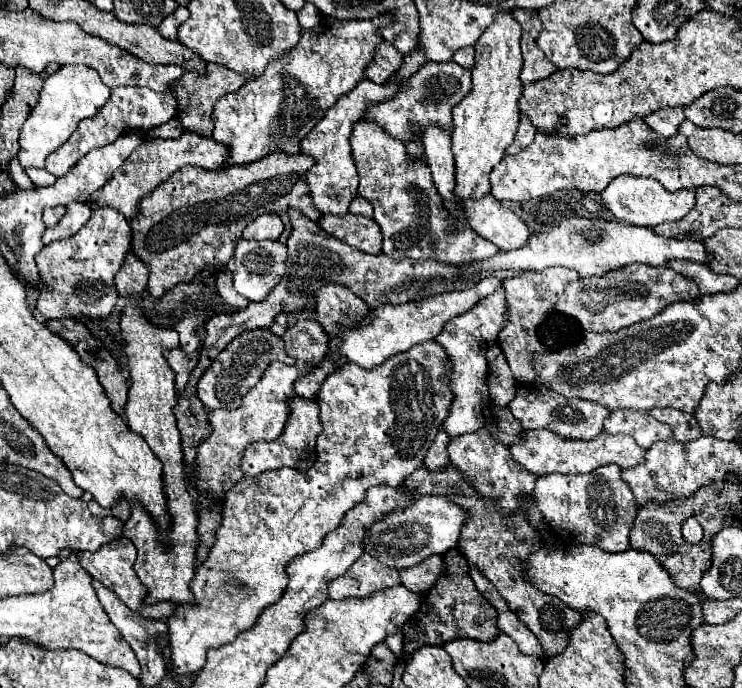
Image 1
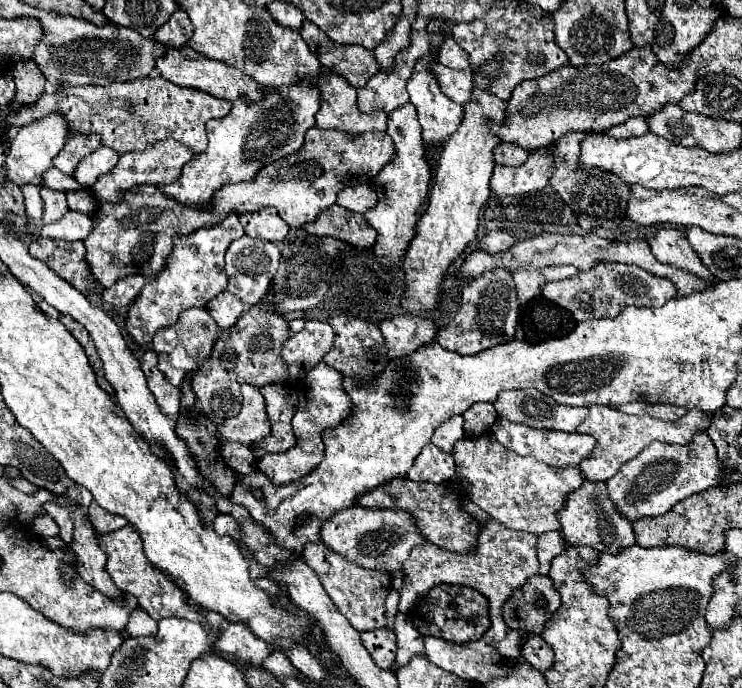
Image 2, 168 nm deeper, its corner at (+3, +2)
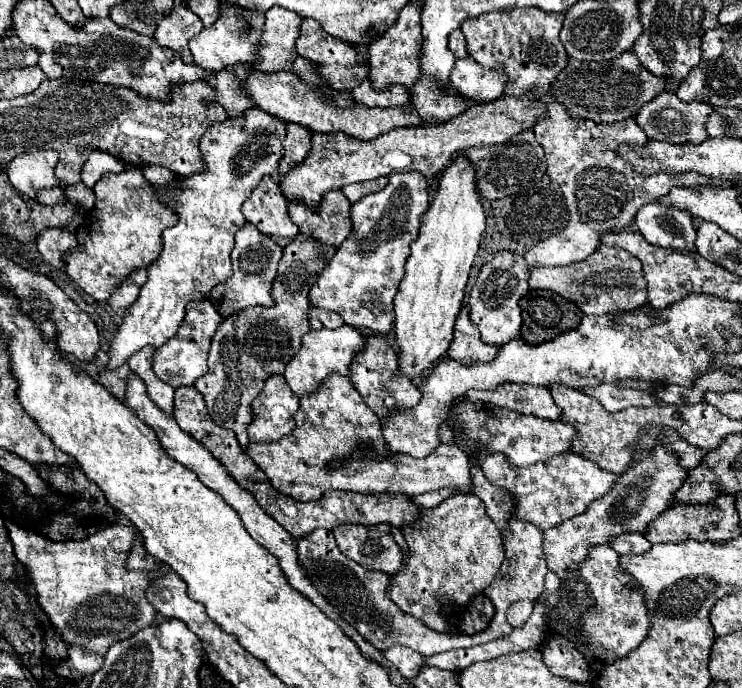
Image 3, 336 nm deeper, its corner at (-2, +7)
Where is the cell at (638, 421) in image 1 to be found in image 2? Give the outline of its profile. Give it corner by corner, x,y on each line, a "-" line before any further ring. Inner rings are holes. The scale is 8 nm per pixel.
587,404
587,418
583,420
583,426
577,428
579,434
589,434
597,440
593,452
581,460
581,470
585,474
587,480
597,480
597,482
607,482
611,476
617,474
617,470
633,460
643,448
647,448
653,440
659,442
667,442
667,444
689,444
693,440
695,434
705,432
711,426
711,416
703,410
695,410
691,408
683,418
679,418
679,422
665,422
659,418
651,418
651,416
629,416
623,412
617,412
609,406
601,406
601,404

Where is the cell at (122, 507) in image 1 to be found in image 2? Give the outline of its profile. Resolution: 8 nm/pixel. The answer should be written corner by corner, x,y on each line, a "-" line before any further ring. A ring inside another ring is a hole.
91,504
89,508
89,518
91,518
91,524
95,526
95,530
99,534
107,534
107,532
115,532
117,528
123,528
127,524
127,520
123,516
117,516
117,514
111,514
107,510
103,510
99,504

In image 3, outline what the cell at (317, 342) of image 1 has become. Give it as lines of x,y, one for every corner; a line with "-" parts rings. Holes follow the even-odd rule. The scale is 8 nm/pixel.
342,325
338,329
318,329
318,331
308,331
304,335
302,347
300,351
288,361
288,367
284,371
284,377
290,385
290,389
302,397
306,393
316,391
316,387
322,383
322,379
330,373
340,373
344,377
348,377
348,365
352,361
352,355
358,353
364,347
364,337
358,329
350,327
350,325

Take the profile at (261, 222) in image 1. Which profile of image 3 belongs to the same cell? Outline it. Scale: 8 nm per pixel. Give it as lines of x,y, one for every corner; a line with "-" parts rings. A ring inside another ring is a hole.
268,175
242,205
242,213
248,223
258,227
268,237
294,239
298,235
298,227
288,215
286,199
280,193
278,183

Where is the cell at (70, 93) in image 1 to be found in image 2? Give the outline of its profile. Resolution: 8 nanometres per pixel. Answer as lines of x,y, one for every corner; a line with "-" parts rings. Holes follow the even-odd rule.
57,112
49,114
43,120
37,120
33,124
27,124
27,126
19,128
15,138
11,140
9,154
7,154
7,160
5,160
7,178
17,186
25,186
25,184
41,186
43,184
43,174
53,166
53,158
59,154
65,140
67,140
67,122

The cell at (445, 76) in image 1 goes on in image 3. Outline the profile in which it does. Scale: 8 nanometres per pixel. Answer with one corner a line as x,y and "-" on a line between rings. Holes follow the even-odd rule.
470,55
456,61
452,69
452,85
470,101
484,103
498,99
504,93
506,77
504,73
484,69

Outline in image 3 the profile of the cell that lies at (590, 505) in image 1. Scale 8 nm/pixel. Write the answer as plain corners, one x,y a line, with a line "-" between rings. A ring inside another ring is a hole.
622,533
620,537
612,537
610,547
616,553
626,555
626,553
644,553
650,549
650,543
642,533

